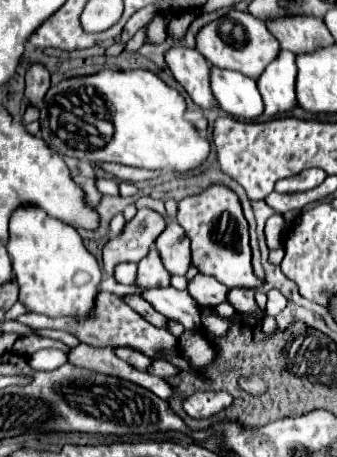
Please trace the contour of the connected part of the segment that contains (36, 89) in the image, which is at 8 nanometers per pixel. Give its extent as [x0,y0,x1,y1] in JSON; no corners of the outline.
[26,64,50,104]

